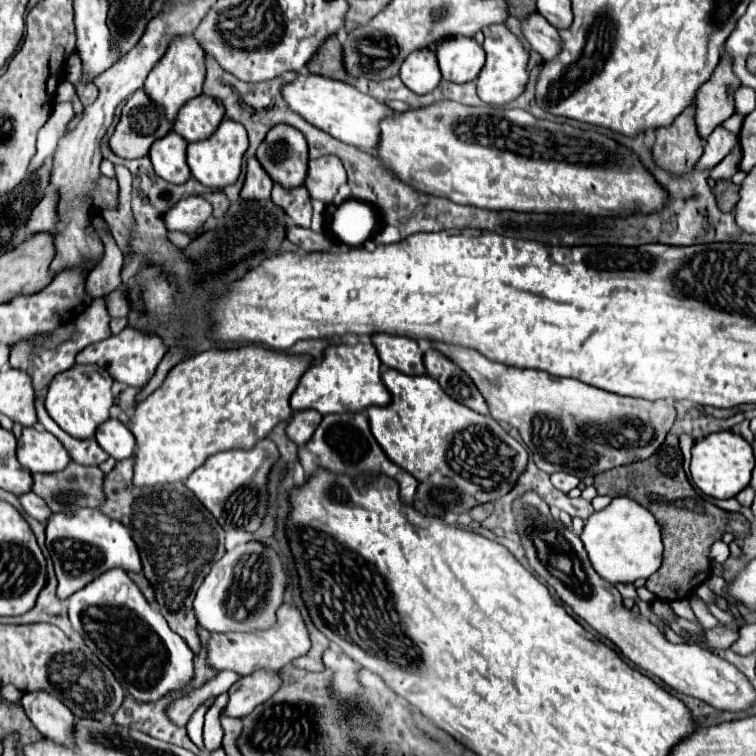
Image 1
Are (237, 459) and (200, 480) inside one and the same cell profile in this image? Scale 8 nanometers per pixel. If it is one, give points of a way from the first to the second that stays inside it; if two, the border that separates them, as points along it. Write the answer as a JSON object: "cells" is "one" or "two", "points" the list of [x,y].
{"cells":"one","points":[[221,495]]}

